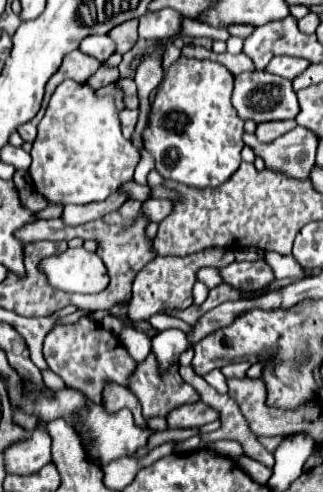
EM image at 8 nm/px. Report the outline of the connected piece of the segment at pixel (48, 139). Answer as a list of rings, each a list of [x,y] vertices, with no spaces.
[[[72,79],[62,81],[46,109],[46,115],[38,123],[38,137],[34,141],[34,147],[30,151],[32,165],[30,175],[34,181],[34,189],[44,195],[50,203],[74,203],[74,205],[86,205],[94,201],[104,201],[110,193],[114,193],[120,185],[132,179],[134,169],[140,161],[138,149],[132,145],[130,139],[124,139],[118,109],[114,105],[112,97],[98,97],[94,89],[86,83],[76,83]]]

